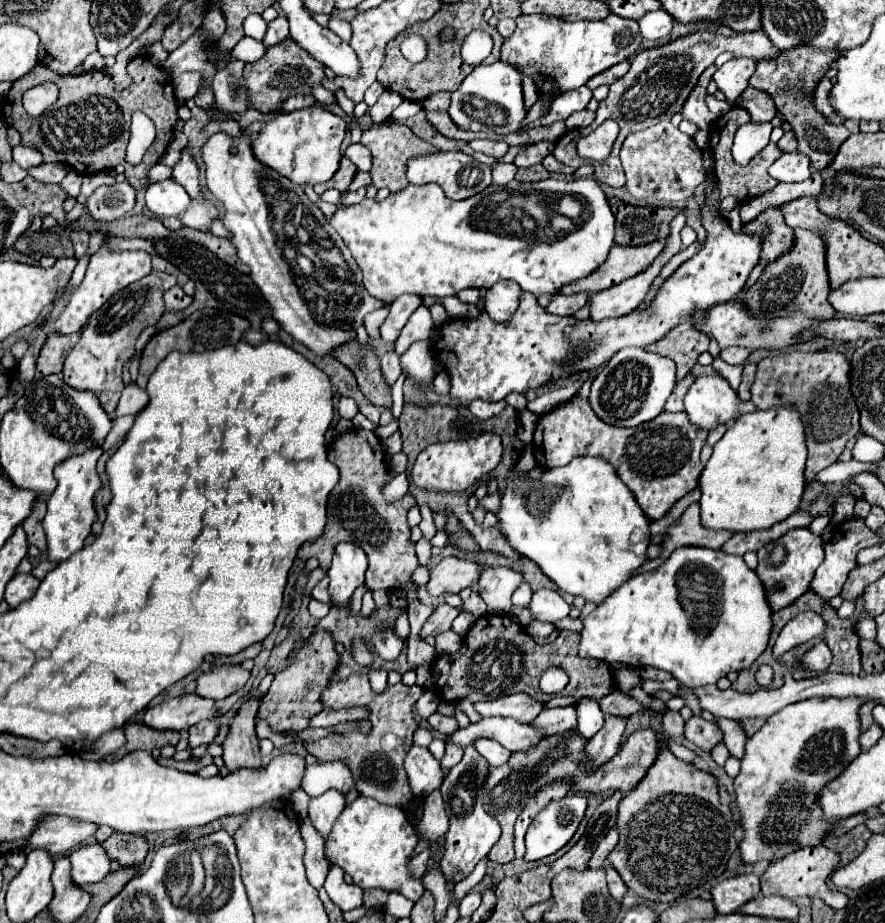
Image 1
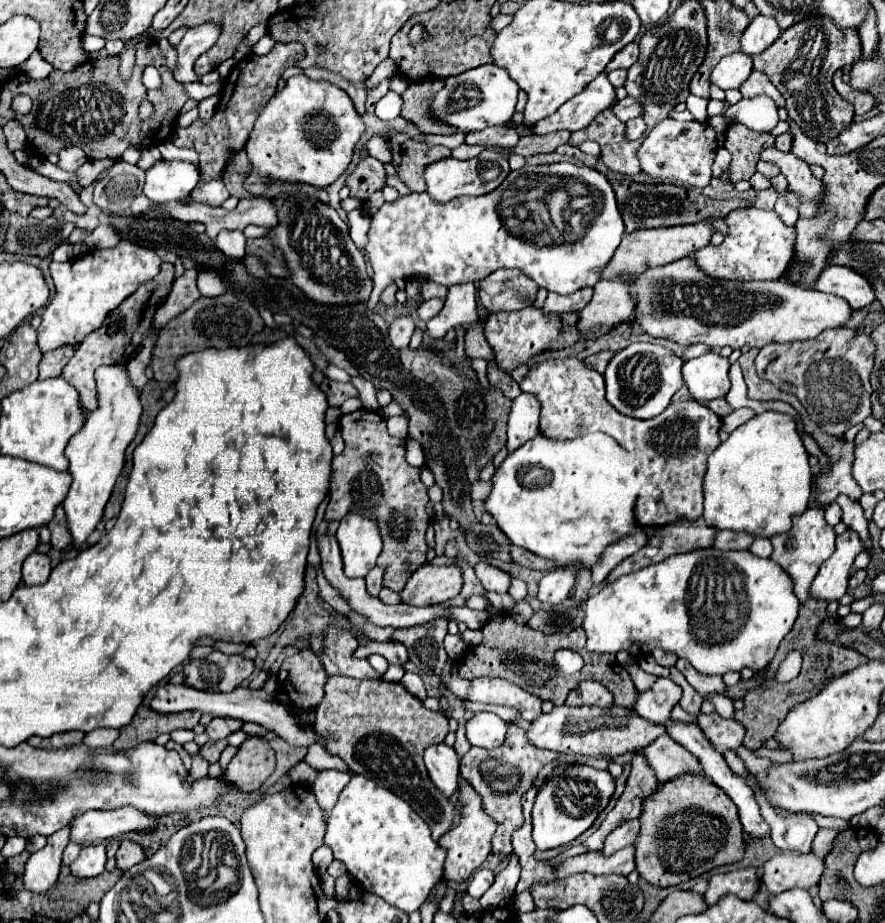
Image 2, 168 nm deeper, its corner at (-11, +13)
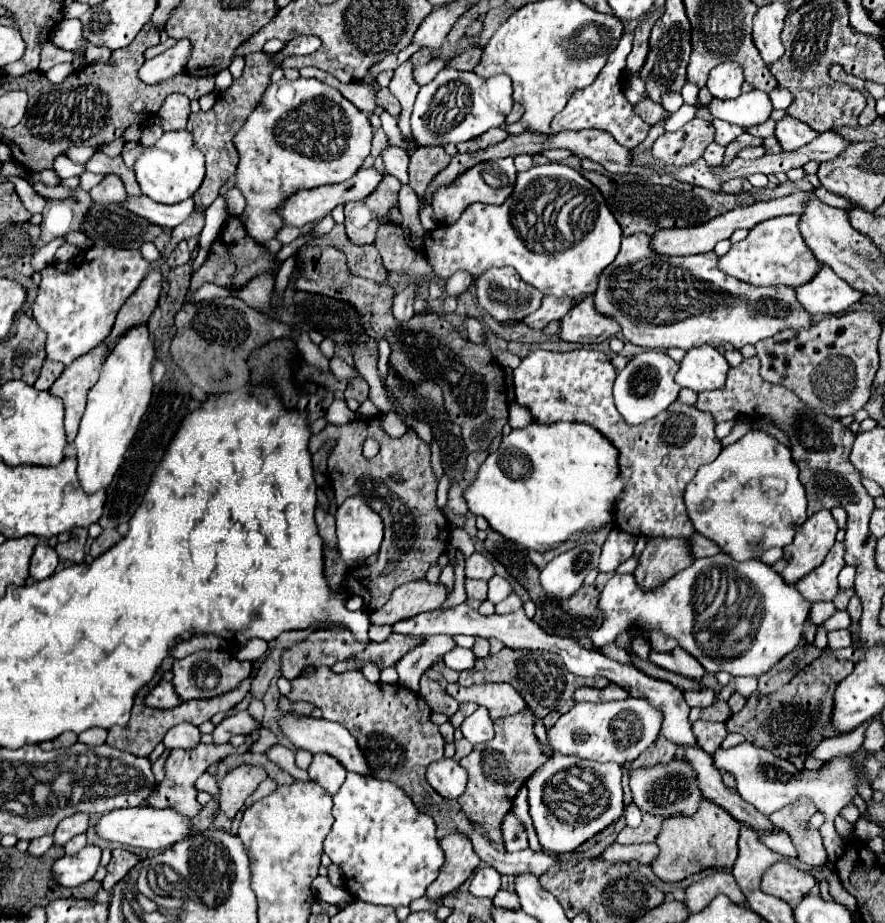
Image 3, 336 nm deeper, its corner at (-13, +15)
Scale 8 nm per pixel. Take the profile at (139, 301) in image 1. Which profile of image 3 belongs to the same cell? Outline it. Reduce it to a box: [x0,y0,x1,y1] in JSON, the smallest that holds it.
[50,334,124,442]

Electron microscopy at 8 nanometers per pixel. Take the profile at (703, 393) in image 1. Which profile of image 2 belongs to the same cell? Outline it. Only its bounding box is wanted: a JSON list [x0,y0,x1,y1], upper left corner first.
[682,350,730,402]

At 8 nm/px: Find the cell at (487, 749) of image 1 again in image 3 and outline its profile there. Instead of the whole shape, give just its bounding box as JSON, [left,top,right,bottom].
[462,708,494,744]

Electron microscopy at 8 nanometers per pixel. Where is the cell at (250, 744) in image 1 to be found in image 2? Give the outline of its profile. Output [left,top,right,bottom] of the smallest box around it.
[224,736,274,794]

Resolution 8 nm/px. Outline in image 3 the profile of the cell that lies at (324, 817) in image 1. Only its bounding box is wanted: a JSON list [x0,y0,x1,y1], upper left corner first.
[308,754,346,796]

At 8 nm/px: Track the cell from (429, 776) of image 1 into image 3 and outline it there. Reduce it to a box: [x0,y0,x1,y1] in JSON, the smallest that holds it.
[426,758,466,798]

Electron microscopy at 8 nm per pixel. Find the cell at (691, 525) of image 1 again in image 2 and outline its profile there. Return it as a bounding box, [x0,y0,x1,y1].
[608,518,716,582]

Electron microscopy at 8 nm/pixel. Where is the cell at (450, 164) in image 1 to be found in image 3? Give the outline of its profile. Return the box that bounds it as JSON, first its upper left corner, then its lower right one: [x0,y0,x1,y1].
[432,158,516,224]

